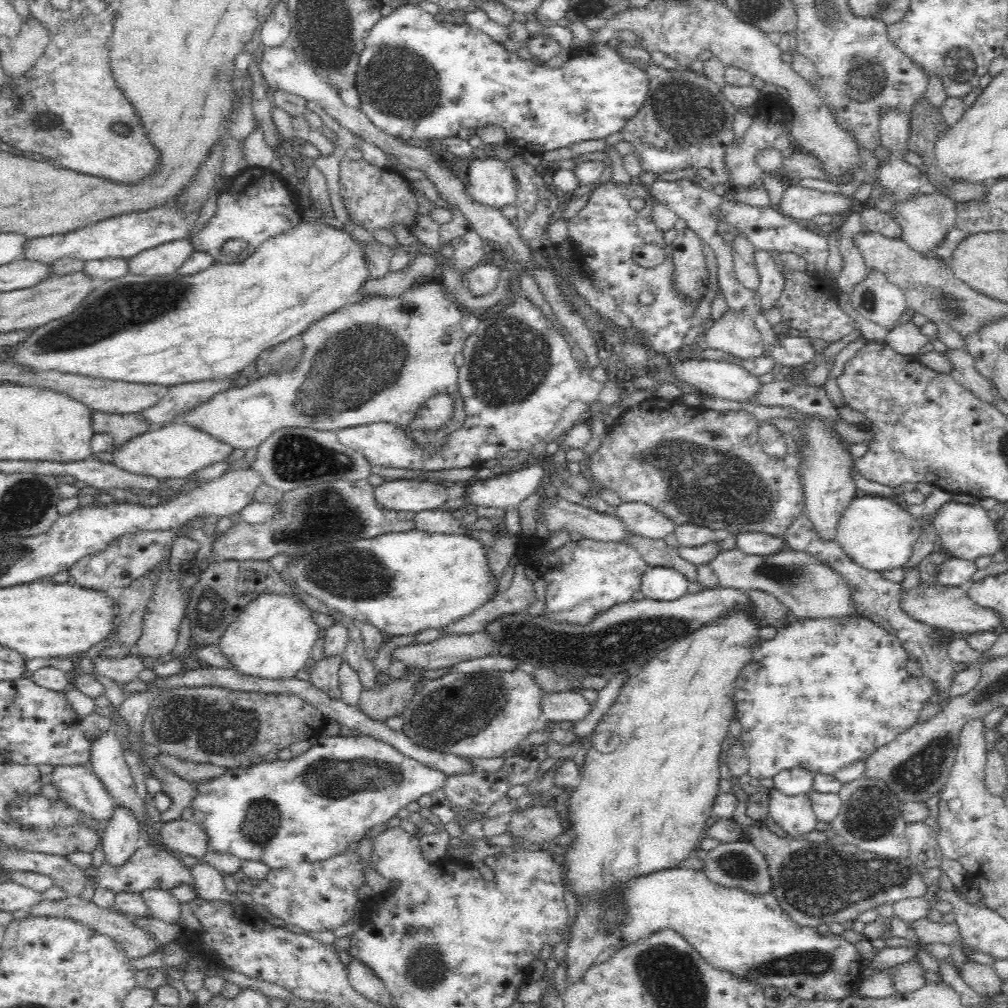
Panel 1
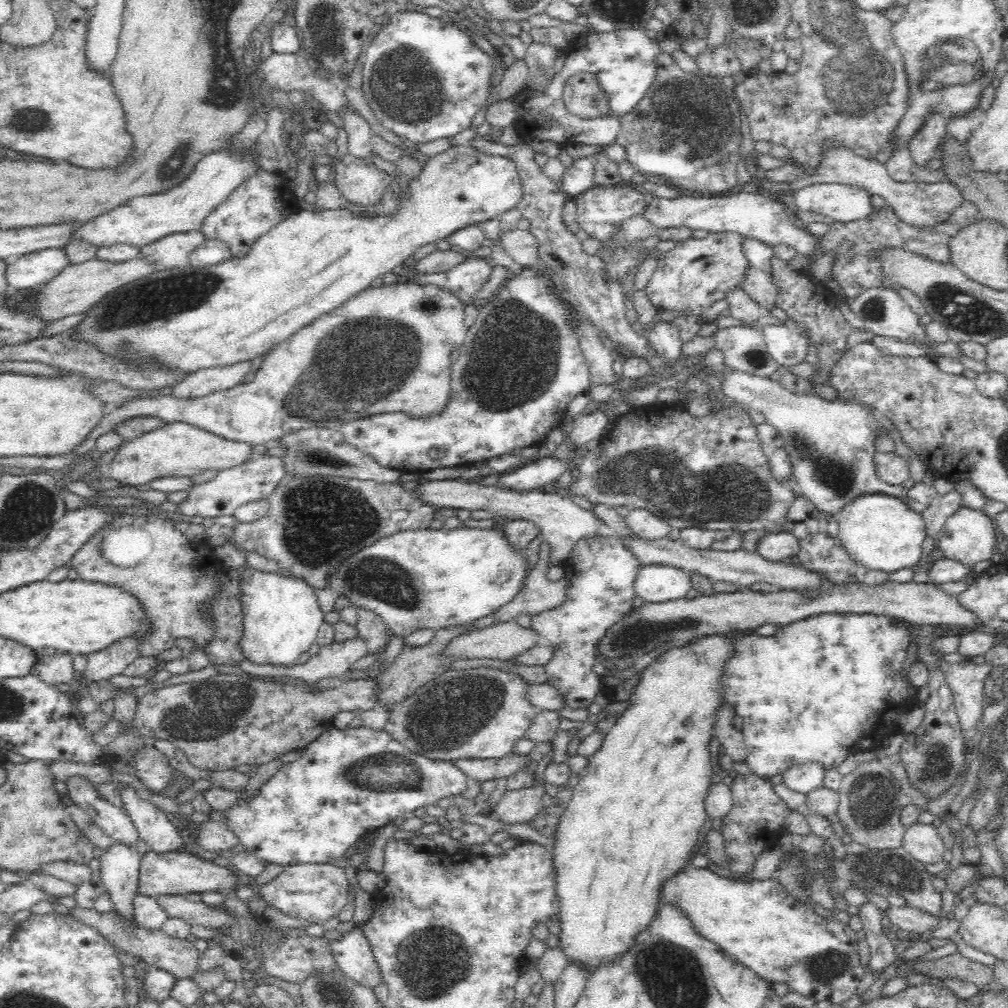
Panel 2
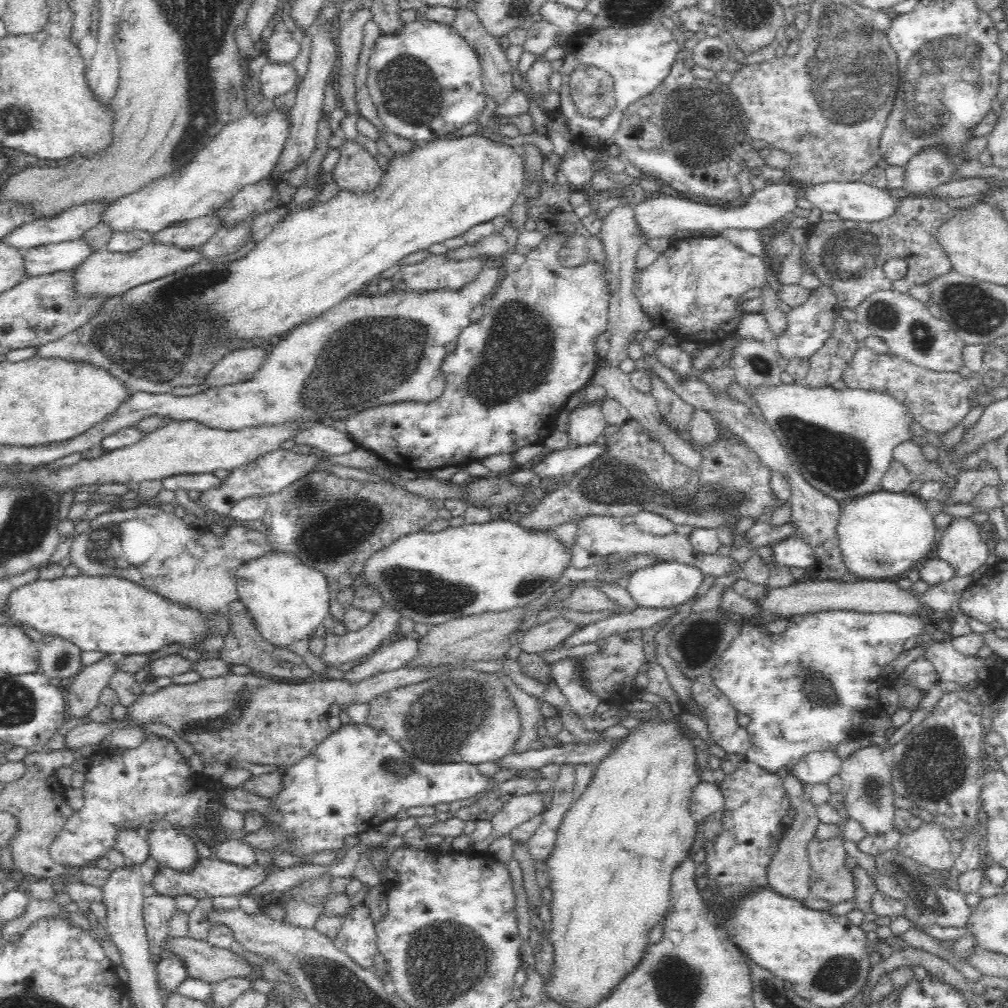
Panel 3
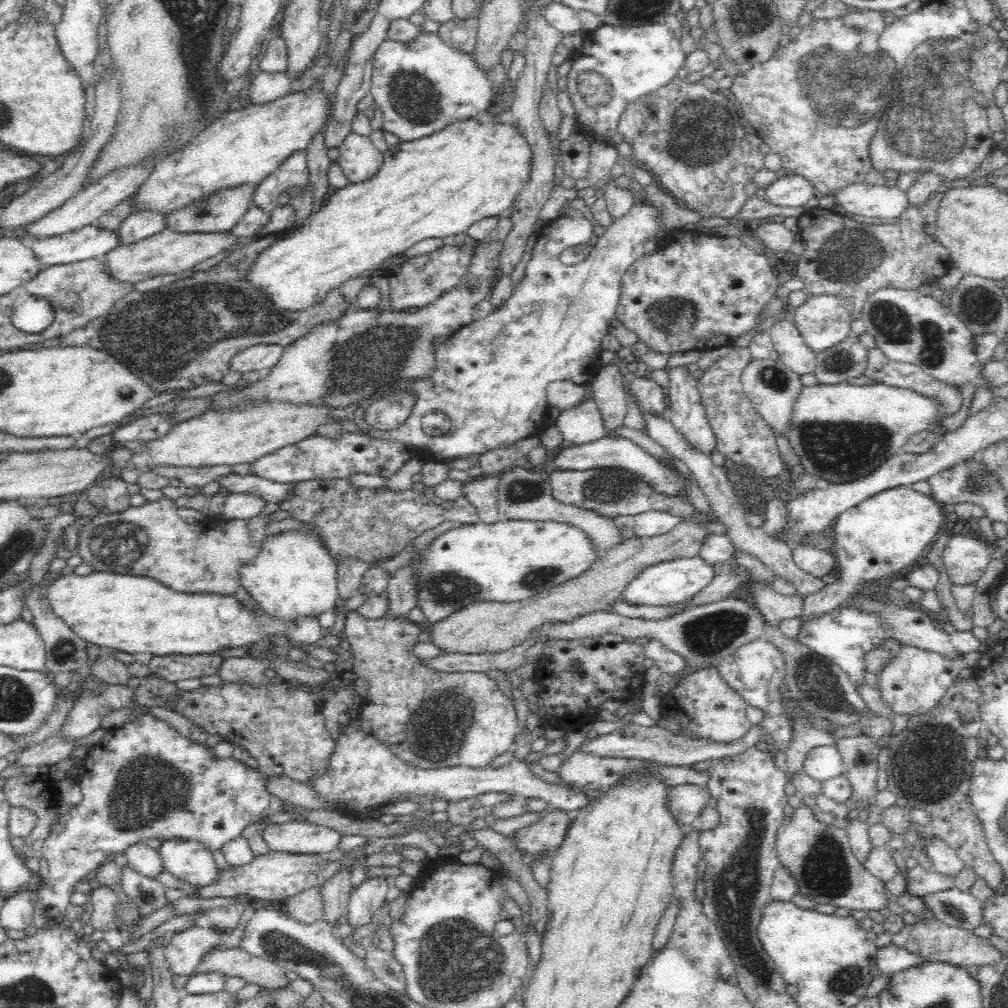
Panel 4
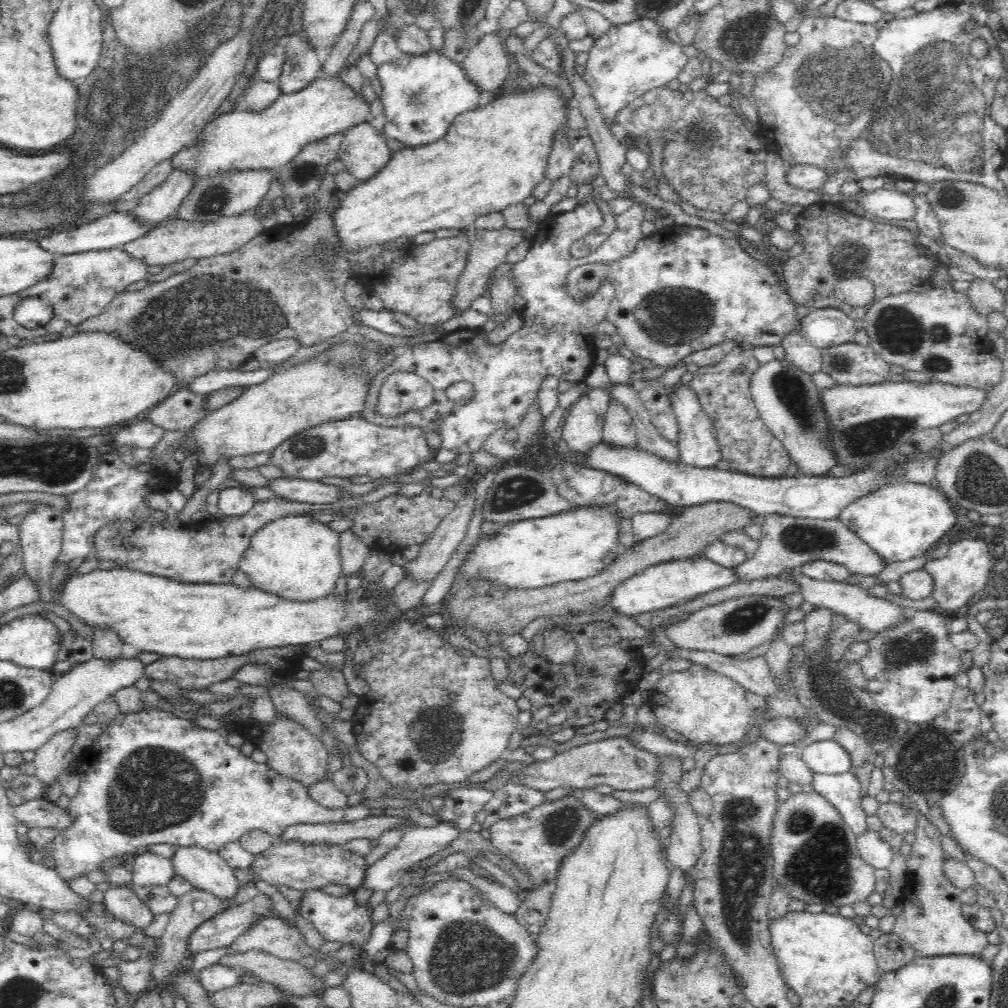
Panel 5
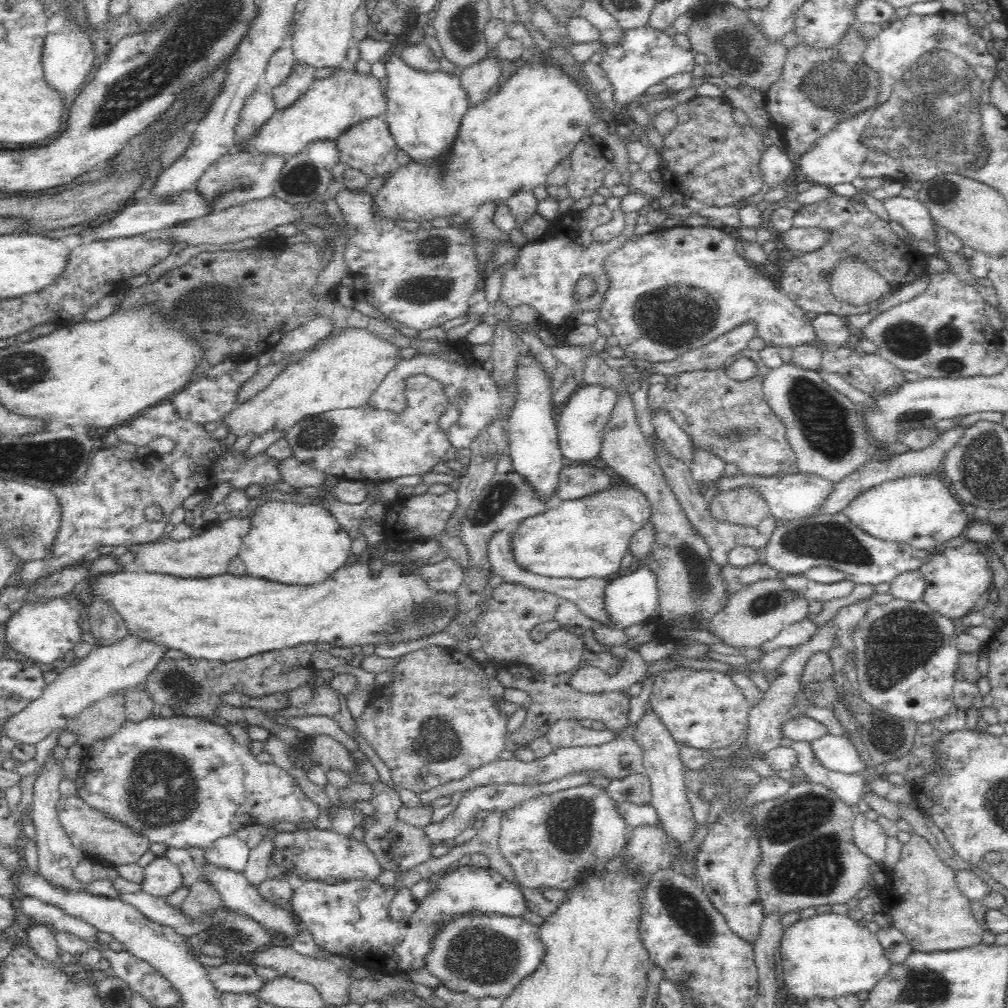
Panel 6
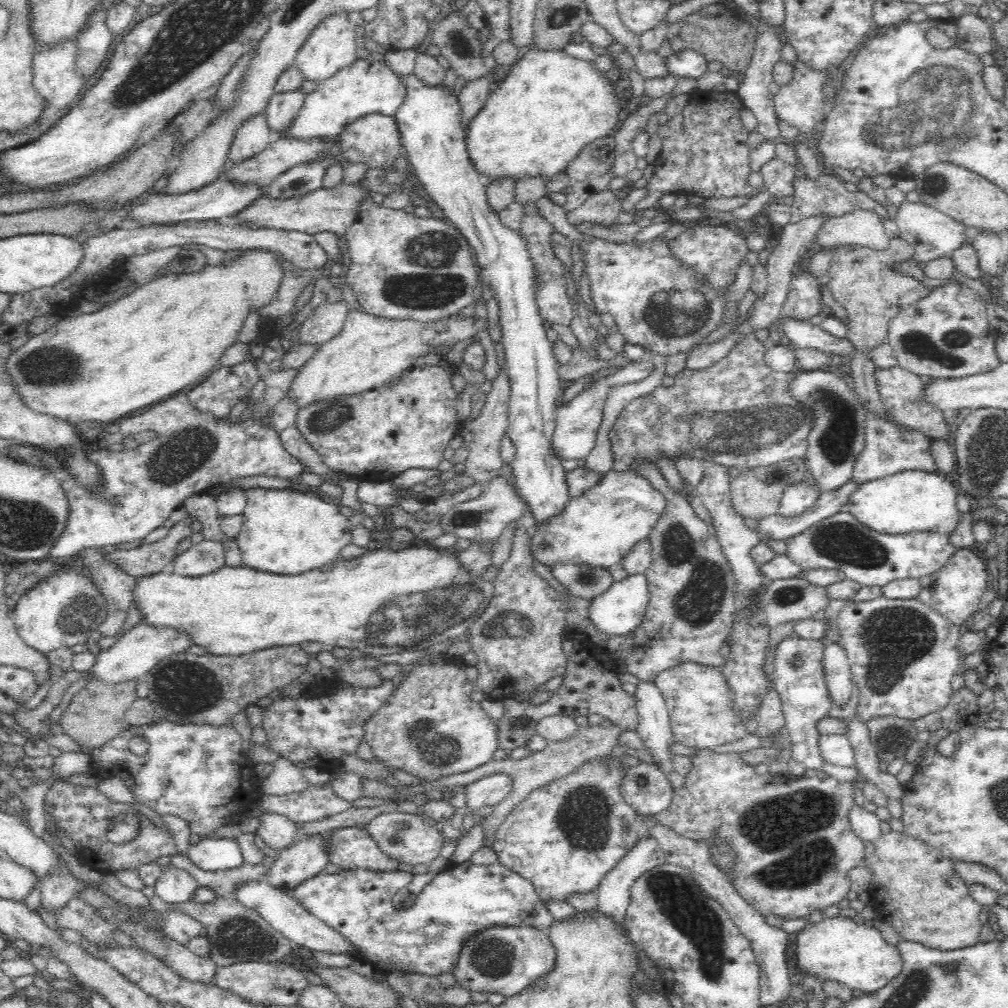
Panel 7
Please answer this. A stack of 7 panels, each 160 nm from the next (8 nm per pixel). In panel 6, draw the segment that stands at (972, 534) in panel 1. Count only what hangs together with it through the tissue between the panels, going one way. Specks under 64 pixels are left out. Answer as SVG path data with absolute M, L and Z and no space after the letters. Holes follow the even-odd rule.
M966 541L962 546L948 548L942 554L932 556L930 562L920 568L920 572L927 584L921 599L930 610L957 622L971 612L980 596L988 587L992 587L993 576L989 563L975 542Z

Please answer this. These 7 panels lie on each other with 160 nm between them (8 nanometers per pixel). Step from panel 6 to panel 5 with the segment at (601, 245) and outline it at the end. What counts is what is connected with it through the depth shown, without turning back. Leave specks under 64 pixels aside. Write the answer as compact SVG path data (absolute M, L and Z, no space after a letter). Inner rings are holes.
M590 201L585 206L577 206L570 212L561 214L550 214L547 218L539 222L539 230L532 241L528 254L524 256L522 261L512 264L512 281L516 288L516 294L520 294L526 300L525 308L519 310L522 320L522 326L513 332L501 344L490 344L486 337L484 329L460 329L446 333L436 342L424 342L424 344L416 344L416 346L408 347L397 352L396 360L392 361L388 366L384 367L373 378L372 386L368 394L366 394L366 402L362 416L368 421L378 423L384 426L400 426L400 425L420 425L424 427L426 432L437 430L441 437L441 447L453 451L458 454L466 454L466 452L474 452L481 449L484 441L489 434L495 430L504 427L513 427L520 424L520 421L527 413L530 404L536 400L537 392L540 384L546 376L554 376L560 380L574 381L578 383L584 381L589 374L590 369L594 365L597 352L594 338L599 334L596 324L605 320L606 311L610 306L610 301L614 296L614 286L606 280L594 294L592 298L585 299L584 302L578 302L566 294L566 280L568 272L579 268L582 264L590 264L597 262L610 262L611 260L622 258L630 254L636 244L642 238L641 223L644 221L643 206L637 201L632 201L627 212L616 215L617 230L598 248L587 256L575 258L572 255L572 247L575 244L586 240L590 232L597 230L604 223L603 213L600 211L596 202ZM398 371L414 371L418 375L428 379L432 387L434 387L434 397L436 402L416 412L396 413L395 415L384 415L378 409L378 396L384 385L385 380ZM466 381L471 382L474 386L475 393L471 400L463 405L458 405L446 397L446 388L455 382Z

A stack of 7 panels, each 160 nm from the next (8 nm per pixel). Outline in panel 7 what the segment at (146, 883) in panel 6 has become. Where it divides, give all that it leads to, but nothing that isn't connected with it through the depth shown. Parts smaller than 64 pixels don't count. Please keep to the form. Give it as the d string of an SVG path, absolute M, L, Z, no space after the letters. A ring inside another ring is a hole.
M168 865L168 870L156 880L154 892L166 904L184 904L192 901L200 883L186 870Z

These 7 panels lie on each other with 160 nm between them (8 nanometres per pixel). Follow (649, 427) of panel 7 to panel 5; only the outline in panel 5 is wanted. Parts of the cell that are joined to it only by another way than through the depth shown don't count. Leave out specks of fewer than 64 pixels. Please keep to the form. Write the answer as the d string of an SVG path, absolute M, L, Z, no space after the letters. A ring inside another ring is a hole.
M737 347L718 364L699 367L689 382L689 389L699 399L703 413L711 420L721 459L732 463L732 470L761 477L782 477L790 468L791 456L766 427L750 392L750 380L760 365L752 350ZM742 365L746 365L746 370L733 371Z

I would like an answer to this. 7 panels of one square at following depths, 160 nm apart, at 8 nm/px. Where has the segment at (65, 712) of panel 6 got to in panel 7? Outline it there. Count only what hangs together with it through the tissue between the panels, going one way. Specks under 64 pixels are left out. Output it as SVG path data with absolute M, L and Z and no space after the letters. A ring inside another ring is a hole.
M138 623L121 637L115 639L114 644L99 651L95 655L92 668L85 672L90 678L106 679L107 682L124 682L124 679L136 679L148 672L158 661L170 656L180 654L196 645L194 635L184 627L156 626L154 623Z

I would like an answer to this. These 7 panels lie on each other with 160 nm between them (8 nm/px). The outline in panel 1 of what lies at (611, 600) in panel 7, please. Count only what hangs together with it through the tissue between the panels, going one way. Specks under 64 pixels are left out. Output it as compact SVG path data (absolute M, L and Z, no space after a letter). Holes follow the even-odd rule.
M649 566L642 574L640 592L652 600L676 600L687 593L688 585L687 578L677 570Z

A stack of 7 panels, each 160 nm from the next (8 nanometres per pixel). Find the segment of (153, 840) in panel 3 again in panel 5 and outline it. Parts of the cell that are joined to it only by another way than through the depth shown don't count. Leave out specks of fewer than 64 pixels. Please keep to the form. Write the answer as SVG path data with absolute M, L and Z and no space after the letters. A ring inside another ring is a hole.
M180 847L171 858L174 874L184 875L194 887L222 900L236 900L242 882L234 869L216 852L197 847Z

